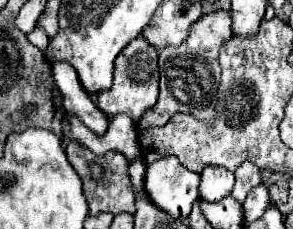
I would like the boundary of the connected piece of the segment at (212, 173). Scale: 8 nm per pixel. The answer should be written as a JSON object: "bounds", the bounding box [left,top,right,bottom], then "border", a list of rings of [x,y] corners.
{"bounds":[199,167,235,201],"border":[[[205,167],[201,171],[199,193],[203,199],[219,201],[219,199],[231,195],[233,183],[235,183],[235,177],[231,171],[223,169],[223,167]]]}

